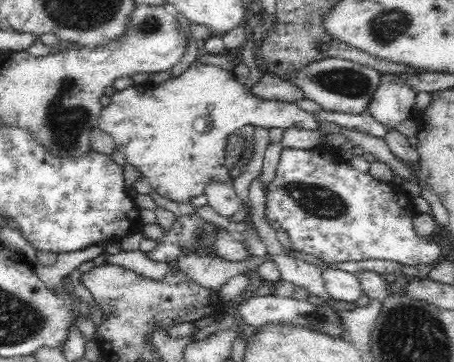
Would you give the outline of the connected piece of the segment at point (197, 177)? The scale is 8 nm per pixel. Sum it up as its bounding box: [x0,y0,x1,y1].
[97,62,320,202]

